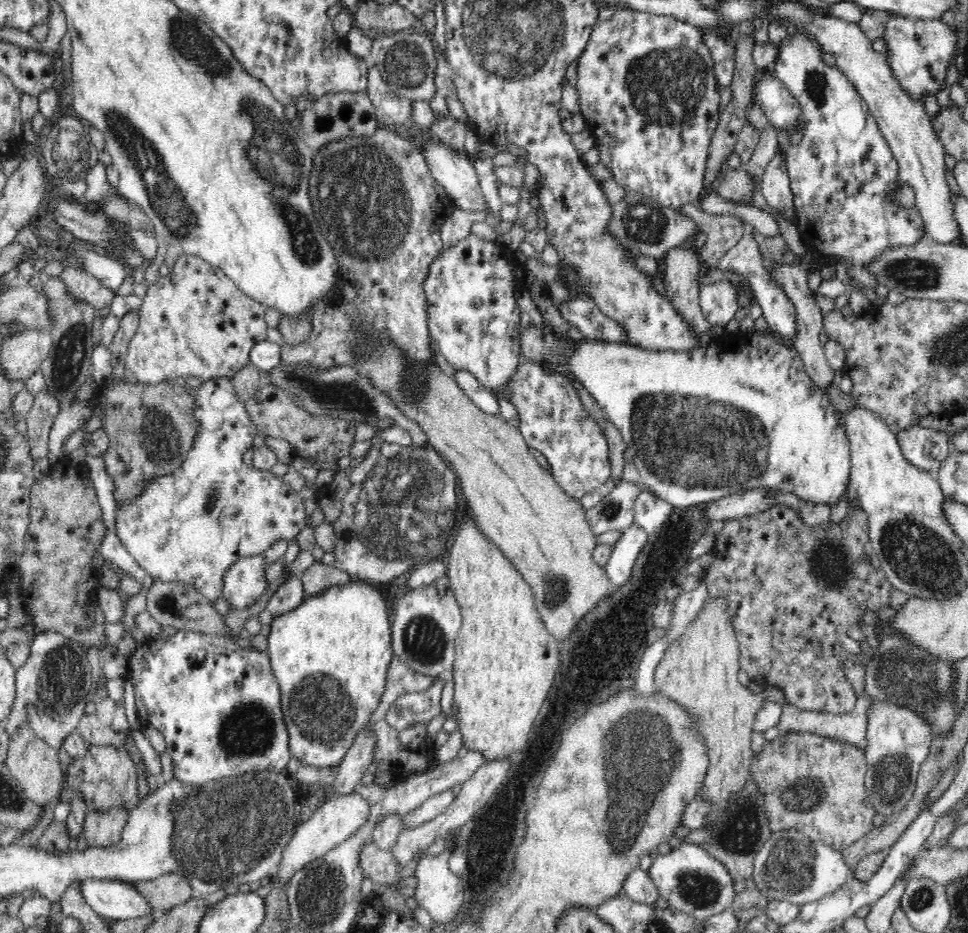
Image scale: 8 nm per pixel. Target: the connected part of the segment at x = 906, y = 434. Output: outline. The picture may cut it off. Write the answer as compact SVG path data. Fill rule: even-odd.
M911 425L899 431L897 438L904 459L919 470L936 475L949 456L946 433Z

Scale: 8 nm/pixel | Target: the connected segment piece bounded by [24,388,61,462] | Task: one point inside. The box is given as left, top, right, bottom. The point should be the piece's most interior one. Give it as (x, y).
(41, 418)

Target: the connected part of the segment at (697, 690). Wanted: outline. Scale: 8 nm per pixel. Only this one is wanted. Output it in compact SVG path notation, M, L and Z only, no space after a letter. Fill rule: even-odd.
M712 595L718 600L708 600L698 618L688 626L686 634L670 646L655 668L654 686L678 706L684 706L697 719L697 730L705 738L709 754L707 770L699 798L709 802L710 812L705 822L710 824L714 816L724 814L732 796L744 790L751 776L752 746L750 734L753 720L764 704L764 692L752 694L738 681L739 648L733 623L729 619L725 595Z

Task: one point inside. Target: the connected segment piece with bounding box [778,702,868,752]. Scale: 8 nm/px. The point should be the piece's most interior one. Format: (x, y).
(852, 728)

